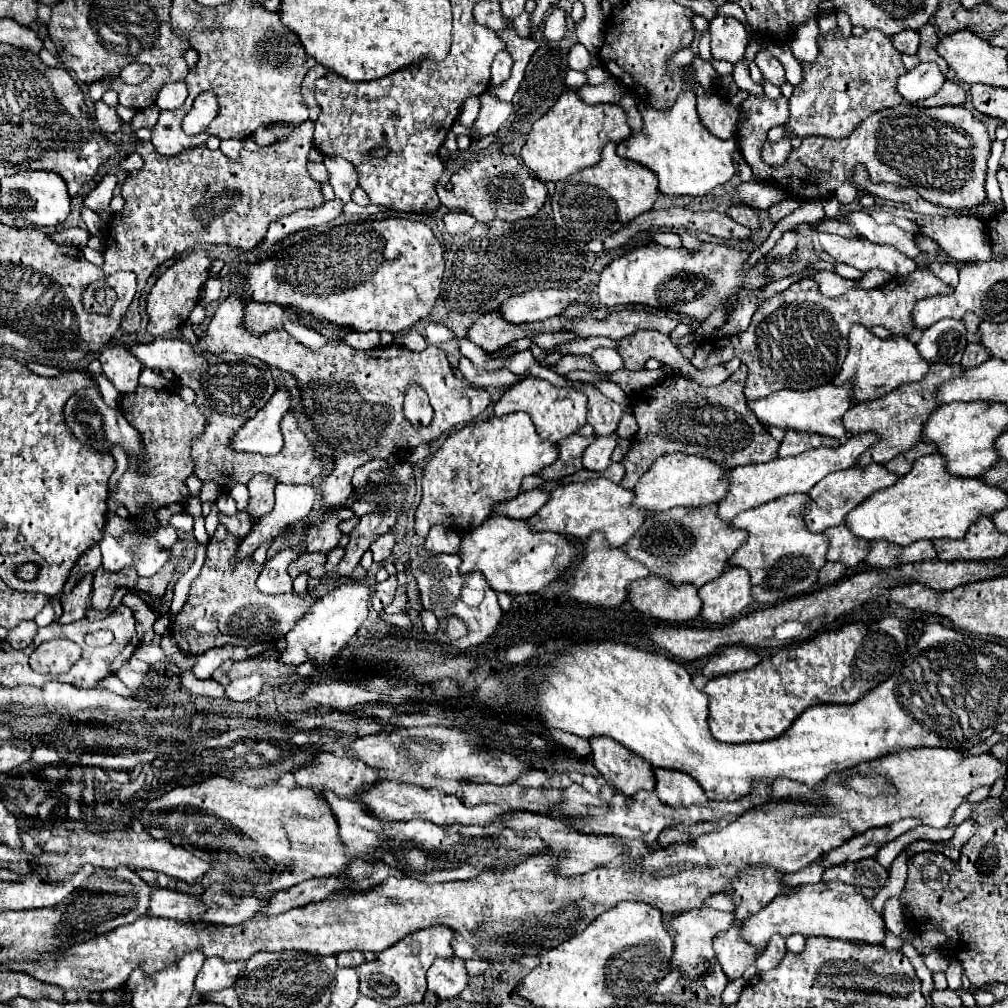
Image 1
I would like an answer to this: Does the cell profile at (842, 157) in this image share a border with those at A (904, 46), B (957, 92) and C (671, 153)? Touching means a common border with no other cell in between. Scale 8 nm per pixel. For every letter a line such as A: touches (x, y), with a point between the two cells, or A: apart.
A: apart
B: touches (938, 106)
C: touches (737, 144)

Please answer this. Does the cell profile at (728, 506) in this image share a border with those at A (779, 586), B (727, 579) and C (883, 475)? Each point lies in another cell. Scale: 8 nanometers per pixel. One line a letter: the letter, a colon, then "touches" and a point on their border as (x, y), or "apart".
A: touches (768, 502)
B: apart
C: touches (828, 474)

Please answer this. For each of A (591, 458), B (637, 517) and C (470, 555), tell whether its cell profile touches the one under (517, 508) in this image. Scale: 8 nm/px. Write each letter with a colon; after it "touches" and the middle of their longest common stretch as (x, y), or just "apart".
A: apart
B: touches (541, 507)
C: touches (511, 517)

